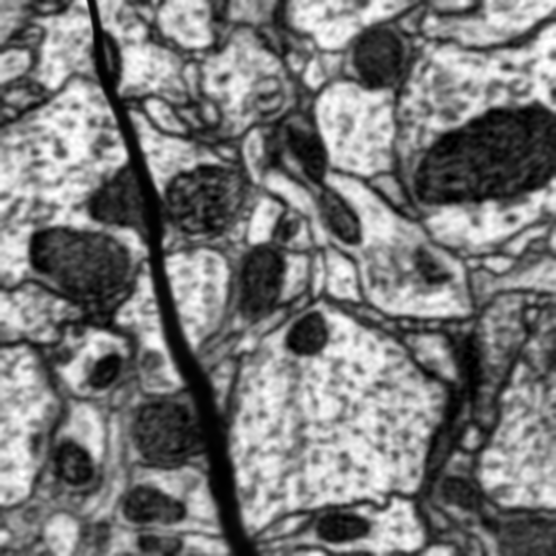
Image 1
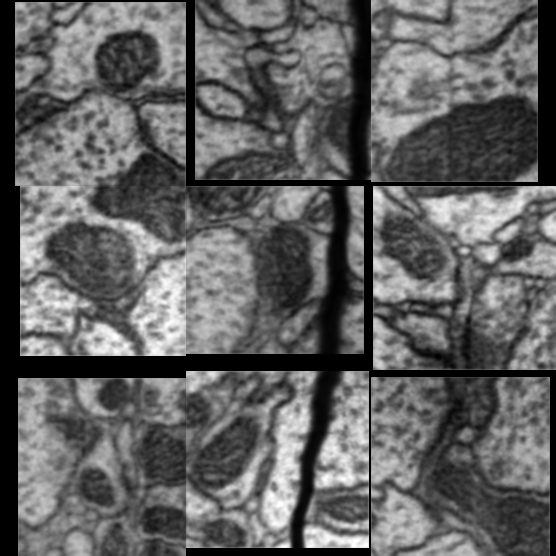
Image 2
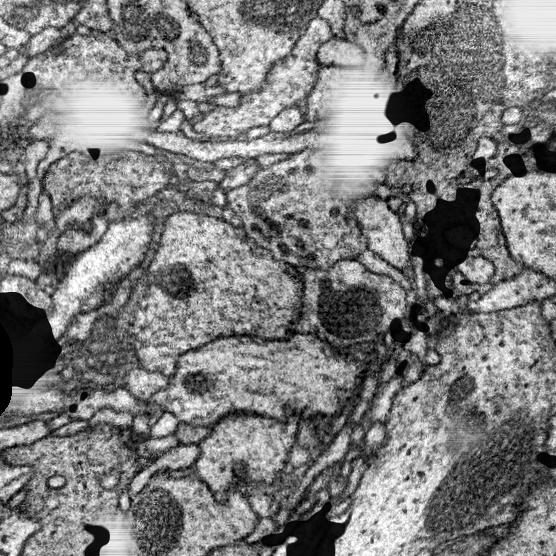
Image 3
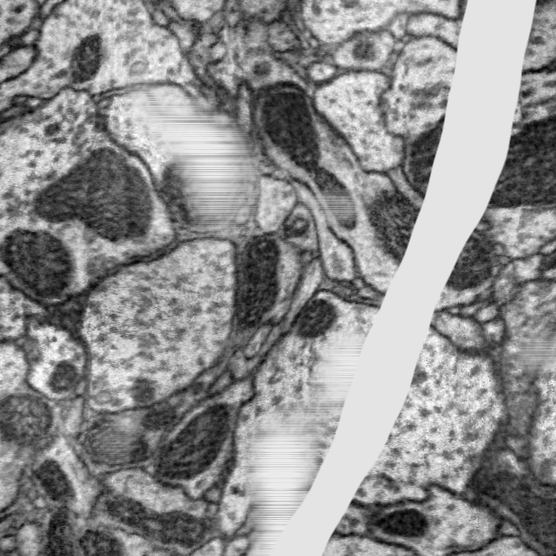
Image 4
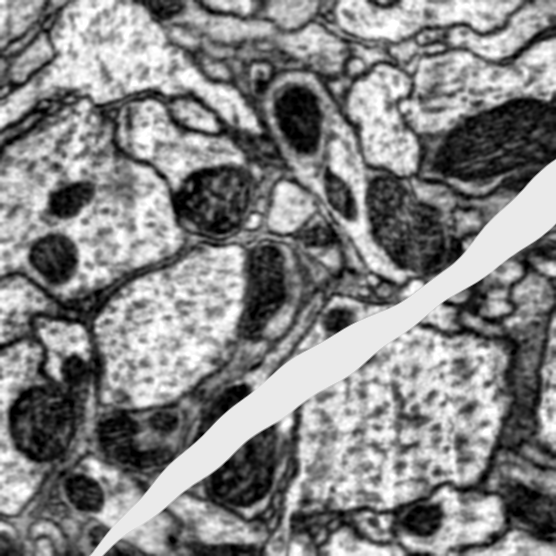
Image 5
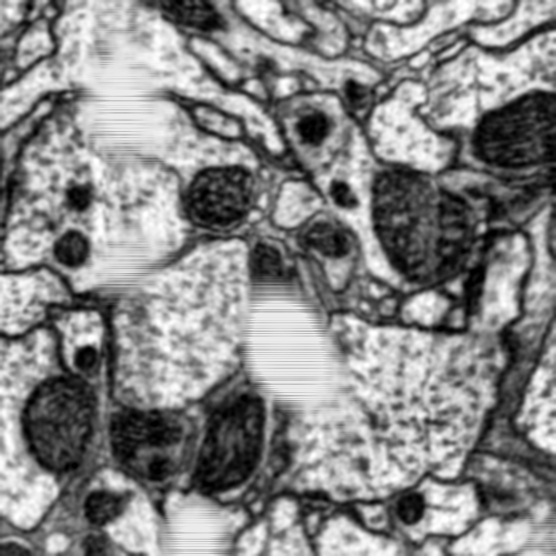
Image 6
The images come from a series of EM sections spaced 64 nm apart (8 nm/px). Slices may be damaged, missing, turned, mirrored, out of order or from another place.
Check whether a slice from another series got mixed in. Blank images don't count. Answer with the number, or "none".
3

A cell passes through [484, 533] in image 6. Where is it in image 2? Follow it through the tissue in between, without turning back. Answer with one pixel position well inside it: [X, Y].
[451, 555]

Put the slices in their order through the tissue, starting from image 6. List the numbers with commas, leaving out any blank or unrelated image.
6, 5, 4, 2, 1

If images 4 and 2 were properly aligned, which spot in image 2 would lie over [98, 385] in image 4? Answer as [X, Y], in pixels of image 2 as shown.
[149, 399]

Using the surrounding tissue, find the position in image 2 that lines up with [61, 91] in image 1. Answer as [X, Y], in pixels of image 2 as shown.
[66, 97]

